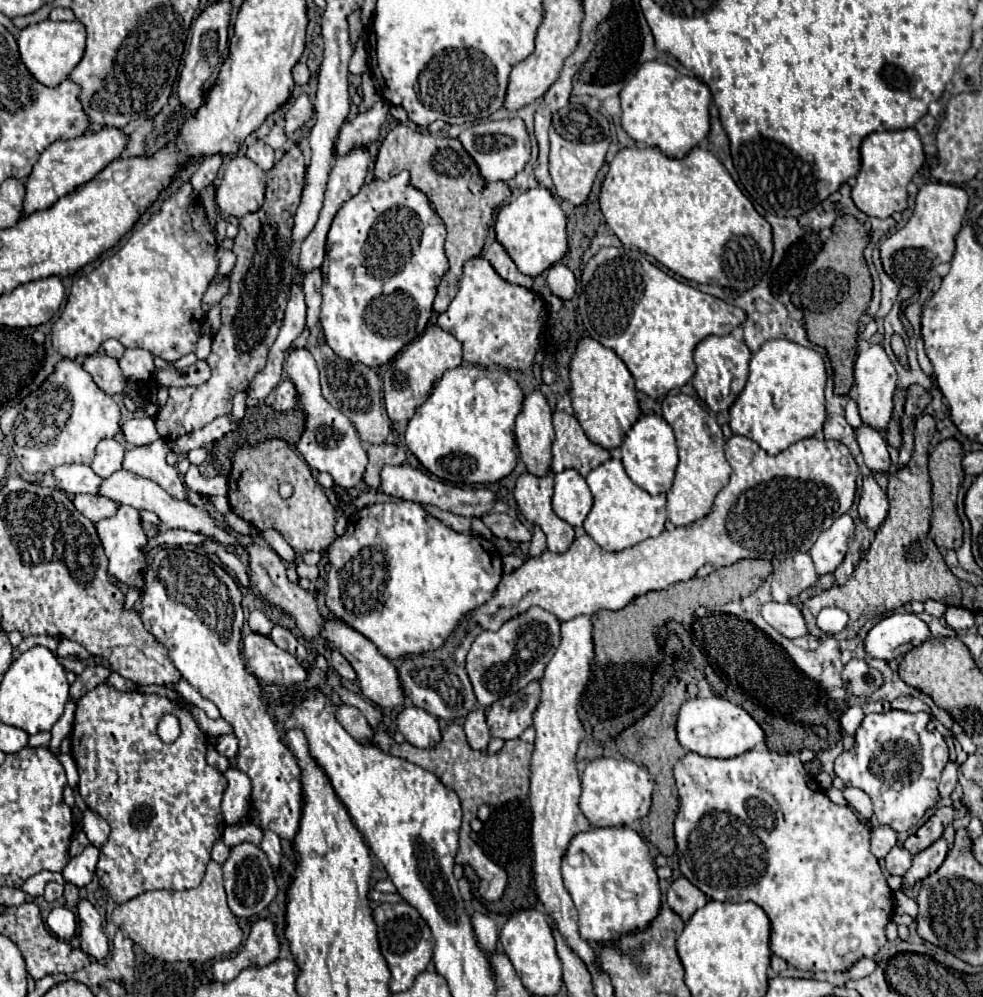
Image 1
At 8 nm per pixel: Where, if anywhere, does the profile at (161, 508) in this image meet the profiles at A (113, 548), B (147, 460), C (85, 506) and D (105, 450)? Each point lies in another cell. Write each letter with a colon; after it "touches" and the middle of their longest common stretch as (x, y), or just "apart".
A: touches (129, 506)
B: touches (156, 483)
C: touches (109, 498)
D: touches (113, 473)

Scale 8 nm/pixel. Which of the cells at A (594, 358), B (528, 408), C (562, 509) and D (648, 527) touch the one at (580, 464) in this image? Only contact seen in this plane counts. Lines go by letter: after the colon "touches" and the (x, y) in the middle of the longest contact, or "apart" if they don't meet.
A: touches (589, 438)
B: touches (553, 439)
C: touches (571, 468)
D: touches (598, 464)

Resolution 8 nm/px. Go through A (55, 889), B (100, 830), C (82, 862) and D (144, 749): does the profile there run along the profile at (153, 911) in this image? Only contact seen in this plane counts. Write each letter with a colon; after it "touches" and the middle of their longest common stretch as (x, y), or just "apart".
A: apart
B: apart
C: apart
D: touches (167, 889)

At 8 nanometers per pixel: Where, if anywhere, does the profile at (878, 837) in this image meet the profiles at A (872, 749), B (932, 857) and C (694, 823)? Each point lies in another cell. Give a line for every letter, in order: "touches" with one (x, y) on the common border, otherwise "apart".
A: touches (890, 827)
B: apart
C: touches (870, 847)

